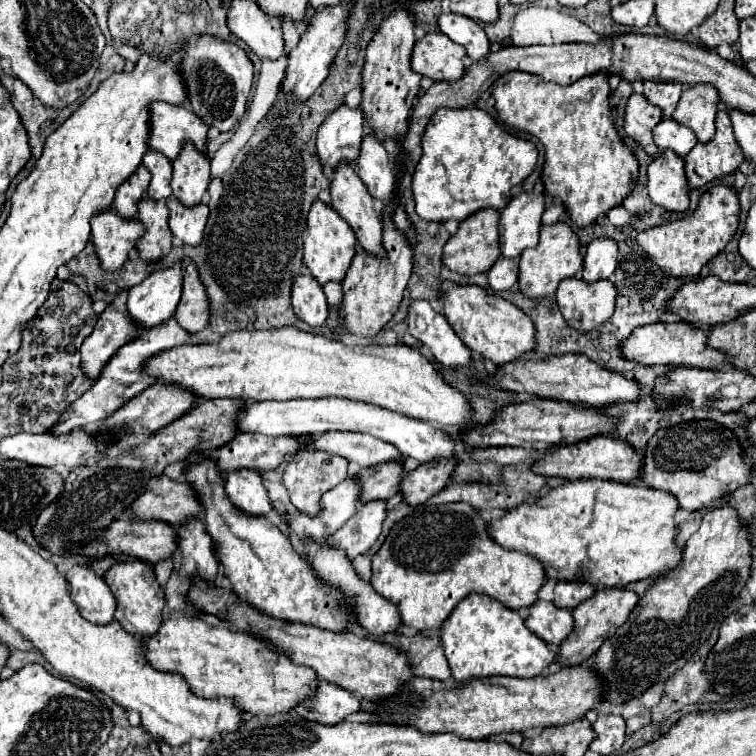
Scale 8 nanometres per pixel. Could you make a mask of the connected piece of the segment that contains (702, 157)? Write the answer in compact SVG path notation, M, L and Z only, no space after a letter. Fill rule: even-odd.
M718 111L716 137L710 143L698 143L684 159L686 177L690 187L696 189L714 181L716 177L736 171L744 161L746 157L734 139L728 113Z

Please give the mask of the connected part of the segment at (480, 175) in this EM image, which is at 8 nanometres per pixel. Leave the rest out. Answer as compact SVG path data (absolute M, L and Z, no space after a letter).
M466 107L466 109L440 109L434 113L430 123L426 125L426 131L422 135L422 157L416 165L412 189L416 199L416 211L426 221L448 221L458 219L464 221L472 213L494 207L502 211L506 203L512 199L512 187L520 185L536 167L538 149L532 141L524 141L520 137L510 135L504 131L486 111L478 107Z

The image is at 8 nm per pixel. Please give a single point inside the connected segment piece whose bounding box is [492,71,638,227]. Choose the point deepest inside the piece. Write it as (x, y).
(587, 164)

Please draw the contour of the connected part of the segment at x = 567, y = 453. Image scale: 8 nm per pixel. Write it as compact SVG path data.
M596 435L584 441L578 441L574 445L558 447L552 453L546 453L532 471L544 477L562 477L562 479L612 479L620 483L632 483L640 477L642 455L634 451L634 447L626 441L620 441L616 437L604 437Z

